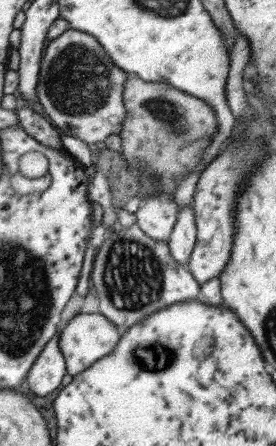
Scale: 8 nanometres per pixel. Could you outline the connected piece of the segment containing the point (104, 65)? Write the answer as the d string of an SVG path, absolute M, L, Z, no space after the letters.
M68 29L52 39L40 59L36 98L50 123L64 135L87 144L99 144L122 127L126 110L122 104L126 73L118 69L96 38Z

